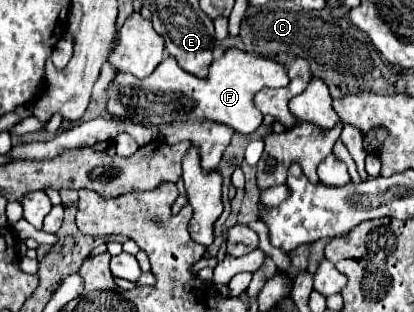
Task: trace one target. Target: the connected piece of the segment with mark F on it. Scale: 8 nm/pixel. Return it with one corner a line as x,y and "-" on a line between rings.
228,48
220,60
214,60
206,78
182,70
176,58
168,56
148,78
142,80
132,74
118,72
108,84
108,112
116,120
130,120
134,124
156,128
168,126
174,120
206,118
228,124
240,134
252,134
262,124
262,114
252,102
254,94
264,86
280,88
286,84
288,74
278,62
238,48

